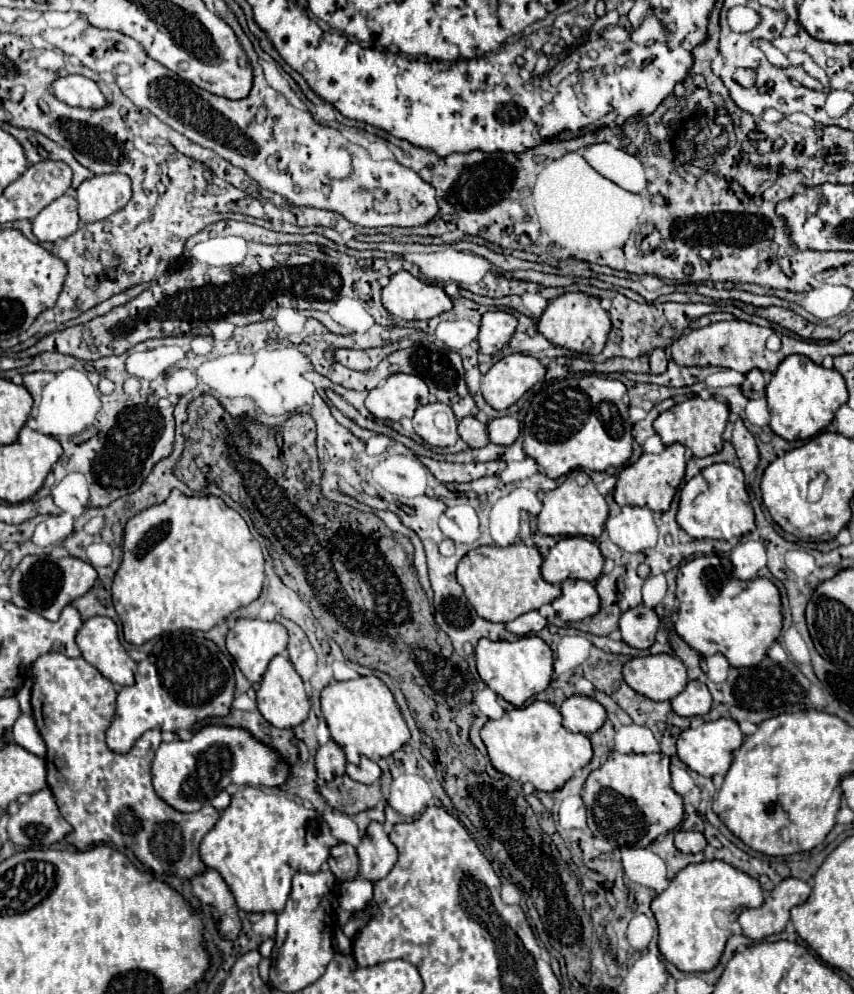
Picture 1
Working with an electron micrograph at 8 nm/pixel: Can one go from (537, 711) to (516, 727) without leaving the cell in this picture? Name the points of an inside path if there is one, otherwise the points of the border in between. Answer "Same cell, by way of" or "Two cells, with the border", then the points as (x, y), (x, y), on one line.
Same cell, by way of (525, 717)

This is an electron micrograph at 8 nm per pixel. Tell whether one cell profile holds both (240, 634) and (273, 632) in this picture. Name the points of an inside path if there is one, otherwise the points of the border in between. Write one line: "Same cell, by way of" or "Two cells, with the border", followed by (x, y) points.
Same cell, by way of (256, 641)

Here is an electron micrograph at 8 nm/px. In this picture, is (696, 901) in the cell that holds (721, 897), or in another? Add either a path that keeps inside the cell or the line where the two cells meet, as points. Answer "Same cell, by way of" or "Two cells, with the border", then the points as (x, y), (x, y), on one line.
Same cell, by way of (709, 906)

